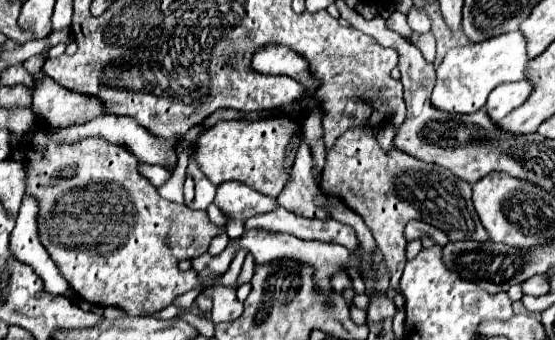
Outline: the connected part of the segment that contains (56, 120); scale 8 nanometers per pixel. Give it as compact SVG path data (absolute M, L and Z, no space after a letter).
M39 77L33 93L33 113L39 121L47 121L49 127L71 127L87 123L103 115L99 97L83 97L83 93L71 93L47 77Z

